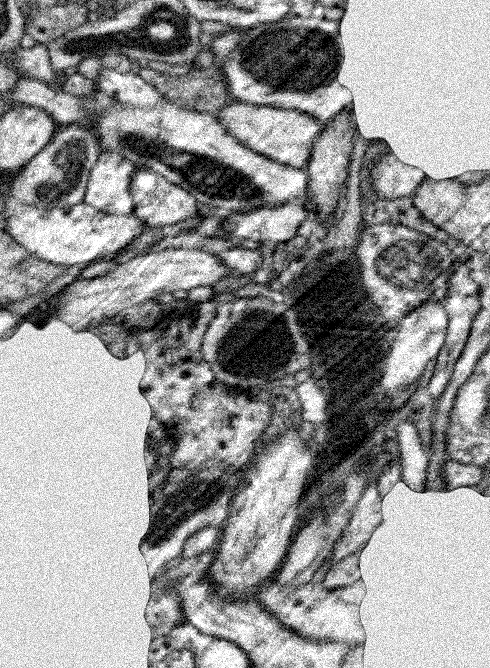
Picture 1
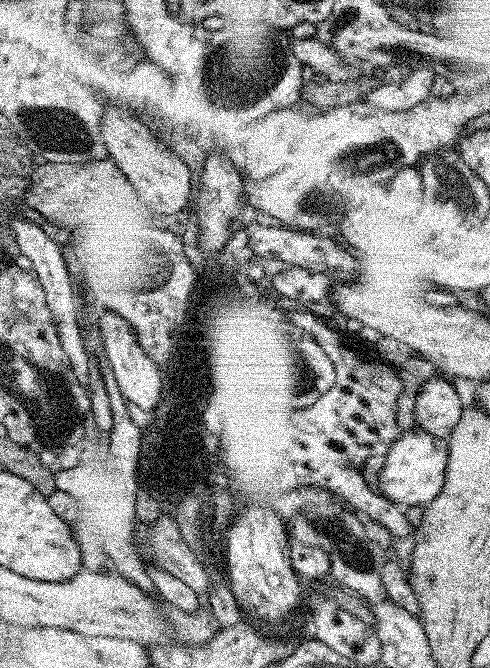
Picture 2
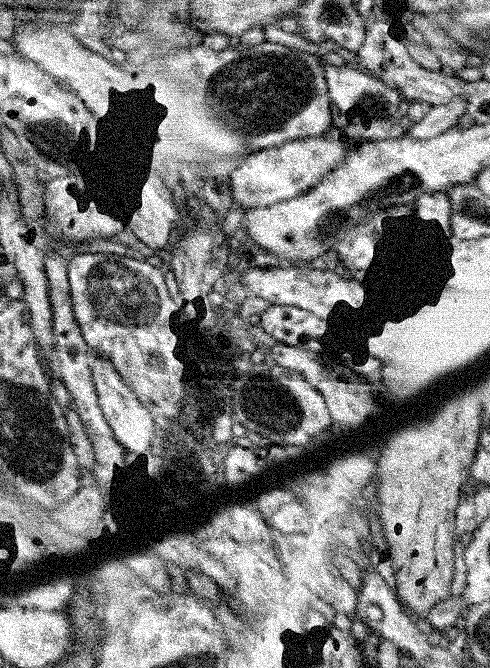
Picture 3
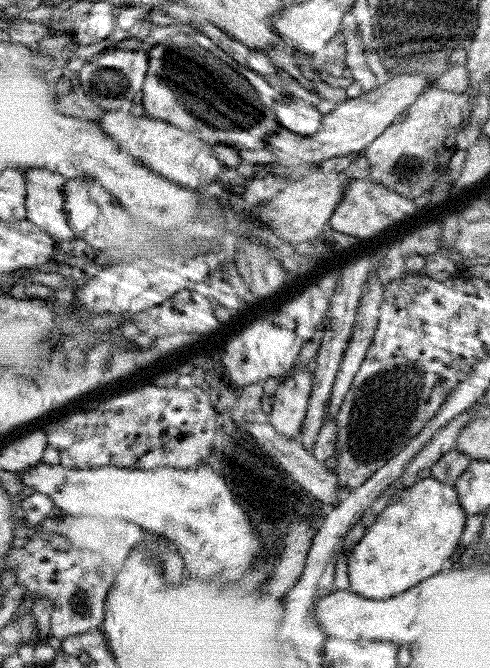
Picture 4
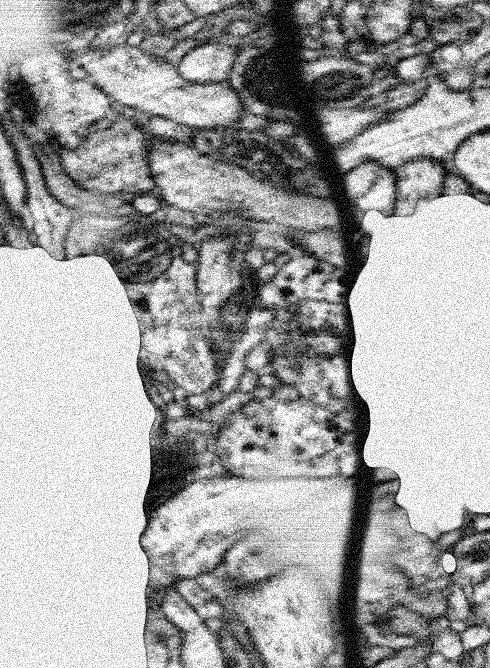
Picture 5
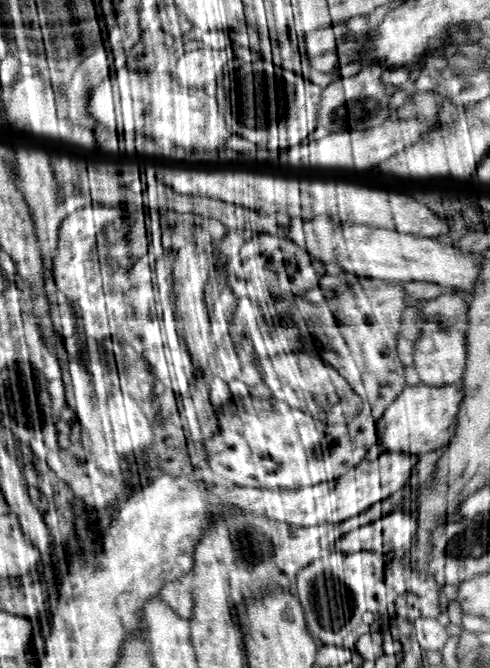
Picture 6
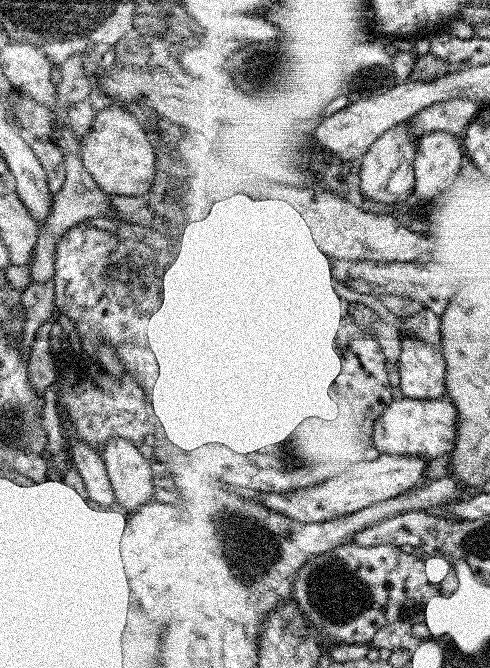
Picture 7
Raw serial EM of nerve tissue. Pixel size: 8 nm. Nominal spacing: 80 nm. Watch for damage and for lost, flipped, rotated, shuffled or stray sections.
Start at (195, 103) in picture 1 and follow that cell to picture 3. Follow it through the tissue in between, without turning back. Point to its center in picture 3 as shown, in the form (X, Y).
(394, 127)

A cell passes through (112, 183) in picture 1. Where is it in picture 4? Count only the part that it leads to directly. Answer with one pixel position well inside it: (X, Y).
(43, 190)

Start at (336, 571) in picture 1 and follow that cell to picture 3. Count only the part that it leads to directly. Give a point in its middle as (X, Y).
(142, 564)

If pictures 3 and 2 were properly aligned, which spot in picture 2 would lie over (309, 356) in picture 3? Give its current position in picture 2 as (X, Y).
(318, 319)

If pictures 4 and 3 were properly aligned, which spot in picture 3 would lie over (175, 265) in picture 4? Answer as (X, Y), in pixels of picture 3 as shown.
(293, 282)

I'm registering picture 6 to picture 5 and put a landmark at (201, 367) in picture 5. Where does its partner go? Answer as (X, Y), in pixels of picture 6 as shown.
(179, 361)

